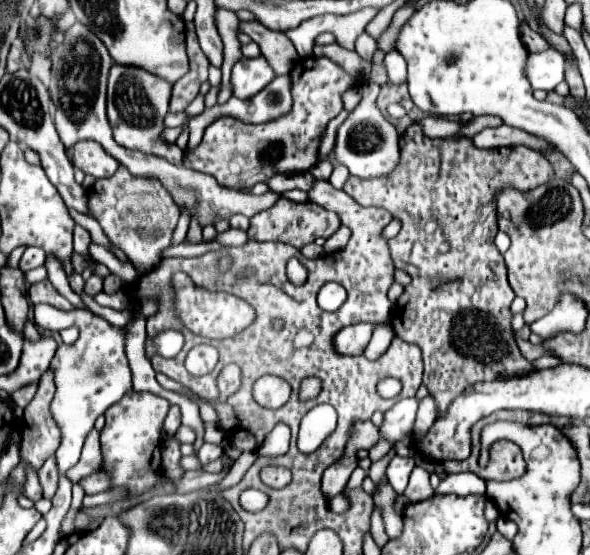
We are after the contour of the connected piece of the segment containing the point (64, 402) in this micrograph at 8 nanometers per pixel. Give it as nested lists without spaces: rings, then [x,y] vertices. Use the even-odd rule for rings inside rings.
[[[47,304],[34,306],[34,322],[43,330],[63,330],[63,328],[69,328],[69,326],[79,328],[79,340],[73,346],[59,346],[57,354],[51,362],[51,370],[53,370],[55,386],[57,386],[55,398],[51,402],[51,416],[61,430],[61,444],[55,452],[55,462],[57,462],[59,472],[65,474],[71,466],[75,466],[79,462],[85,436],[93,430],[97,416],[101,416],[111,404],[121,400],[123,394],[131,390],[131,370],[129,370],[129,364],[127,364],[127,356],[125,356],[127,328],[125,326],[113,326],[105,318],[97,316],[95,312],[91,312],[87,308],[73,308],[71,312],[67,312],[67,310],[57,310],[53,306],[47,306]]]

